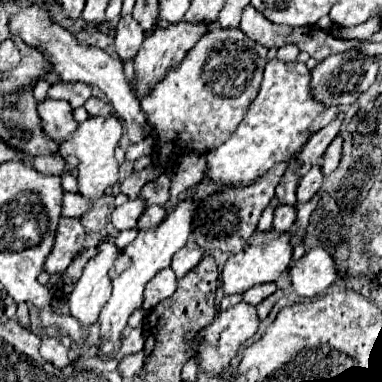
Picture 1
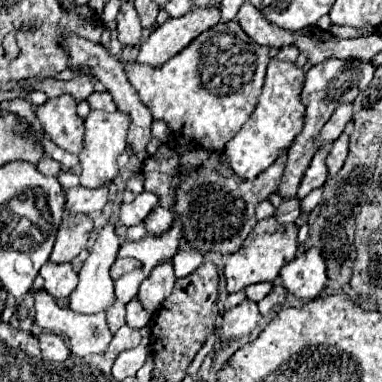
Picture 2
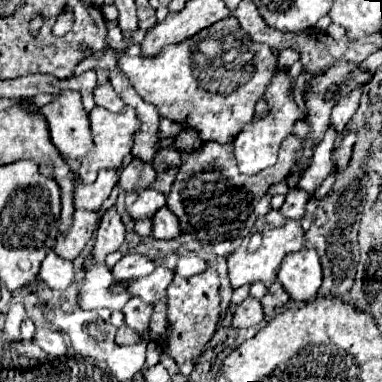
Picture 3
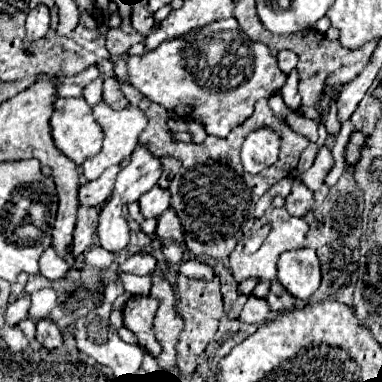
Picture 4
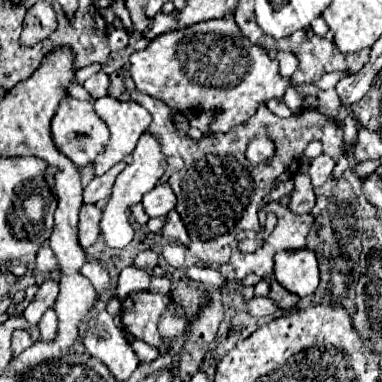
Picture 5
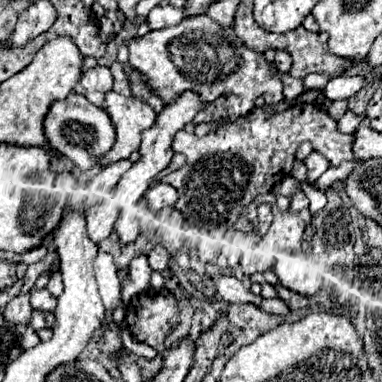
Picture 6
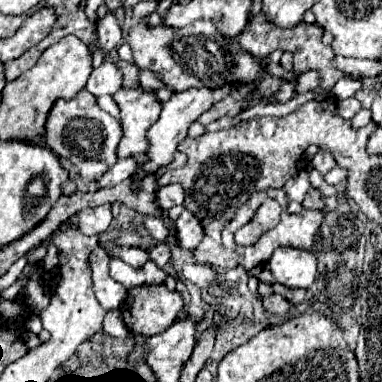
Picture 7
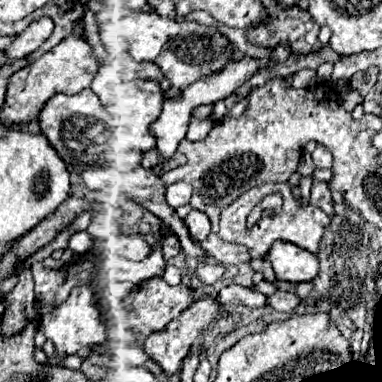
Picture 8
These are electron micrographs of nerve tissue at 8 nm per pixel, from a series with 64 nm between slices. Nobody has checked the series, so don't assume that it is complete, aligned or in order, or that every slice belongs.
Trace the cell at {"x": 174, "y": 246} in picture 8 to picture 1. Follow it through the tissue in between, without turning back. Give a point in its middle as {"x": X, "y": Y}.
{"x": 122, "y": 263}

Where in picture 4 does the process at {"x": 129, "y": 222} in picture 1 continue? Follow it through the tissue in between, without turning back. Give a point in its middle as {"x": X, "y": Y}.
{"x": 152, "y": 204}

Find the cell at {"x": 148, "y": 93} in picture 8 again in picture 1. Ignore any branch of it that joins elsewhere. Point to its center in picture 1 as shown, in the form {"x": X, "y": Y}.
{"x": 95, "y": 141}

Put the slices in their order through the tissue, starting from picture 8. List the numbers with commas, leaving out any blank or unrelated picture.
8, 7, 6, 5, 4, 3, 2, 1

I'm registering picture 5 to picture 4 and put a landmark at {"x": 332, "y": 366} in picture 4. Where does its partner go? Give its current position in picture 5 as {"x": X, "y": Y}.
{"x": 332, "y": 366}

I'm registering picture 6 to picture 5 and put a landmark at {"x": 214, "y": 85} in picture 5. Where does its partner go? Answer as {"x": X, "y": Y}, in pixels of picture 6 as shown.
{"x": 210, "y": 84}

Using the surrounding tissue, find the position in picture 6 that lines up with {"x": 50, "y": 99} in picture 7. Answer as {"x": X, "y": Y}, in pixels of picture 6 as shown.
{"x": 46, "y": 94}

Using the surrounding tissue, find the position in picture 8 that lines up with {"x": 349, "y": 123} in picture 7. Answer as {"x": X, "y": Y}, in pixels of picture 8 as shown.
{"x": 345, "y": 120}

